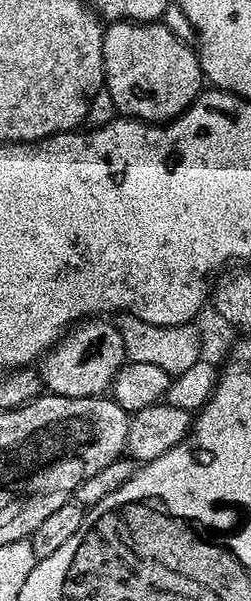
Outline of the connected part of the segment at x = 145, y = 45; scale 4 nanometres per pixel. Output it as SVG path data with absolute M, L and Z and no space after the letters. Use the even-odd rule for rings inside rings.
M115 21L106 24L103 29L103 71L105 72L105 83L103 87L111 93L116 112L122 117L128 117L139 121L148 121L150 123L171 121L173 118L185 112L189 104L192 103L196 97L201 96L203 92L201 60L197 58L196 48L194 48L190 42L175 39L175 35L171 35L171 31L167 31L167 27L162 25L160 21L147 21L144 23L138 23L136 21Z

